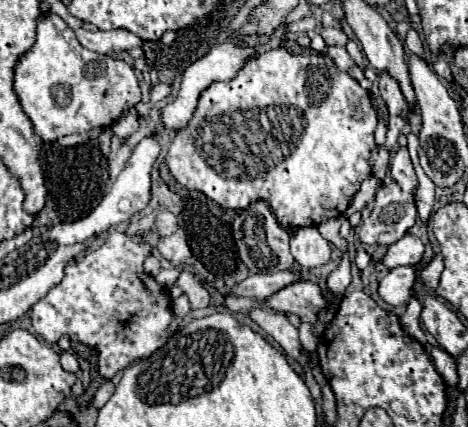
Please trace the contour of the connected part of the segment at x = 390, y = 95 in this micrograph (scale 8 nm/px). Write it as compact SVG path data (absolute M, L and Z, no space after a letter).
M380 72L380 96L388 108L390 114L402 114L406 118L408 114L408 102L404 100L404 94L400 92L400 86L396 84L396 80L392 80L392 76L388 76L388 72Z

